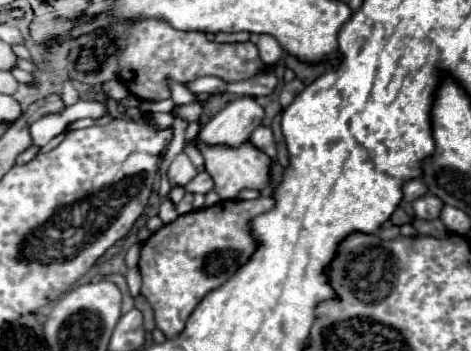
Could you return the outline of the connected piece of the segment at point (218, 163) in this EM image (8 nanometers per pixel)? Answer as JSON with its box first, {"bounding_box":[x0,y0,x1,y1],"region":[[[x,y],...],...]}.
{"bounding_box":[199,141,273,201],"region":[[[249,141],[243,143],[237,149],[231,147],[207,147],[207,145],[199,145],[199,151],[205,157],[205,169],[207,173],[213,177],[215,181],[215,193],[227,201],[227,199],[235,199],[237,193],[241,189],[265,189],[271,181],[271,163],[273,159],[267,157],[265,153],[257,151]]]}

